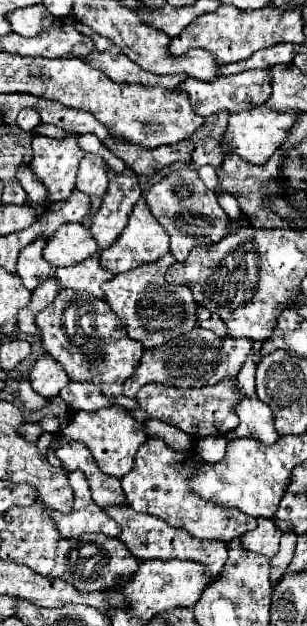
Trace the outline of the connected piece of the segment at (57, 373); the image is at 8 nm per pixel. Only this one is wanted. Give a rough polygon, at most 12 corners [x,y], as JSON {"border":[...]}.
{"border":[[50,355],[30,369],[30,385],[42,397],[56,397],[68,381]]}

